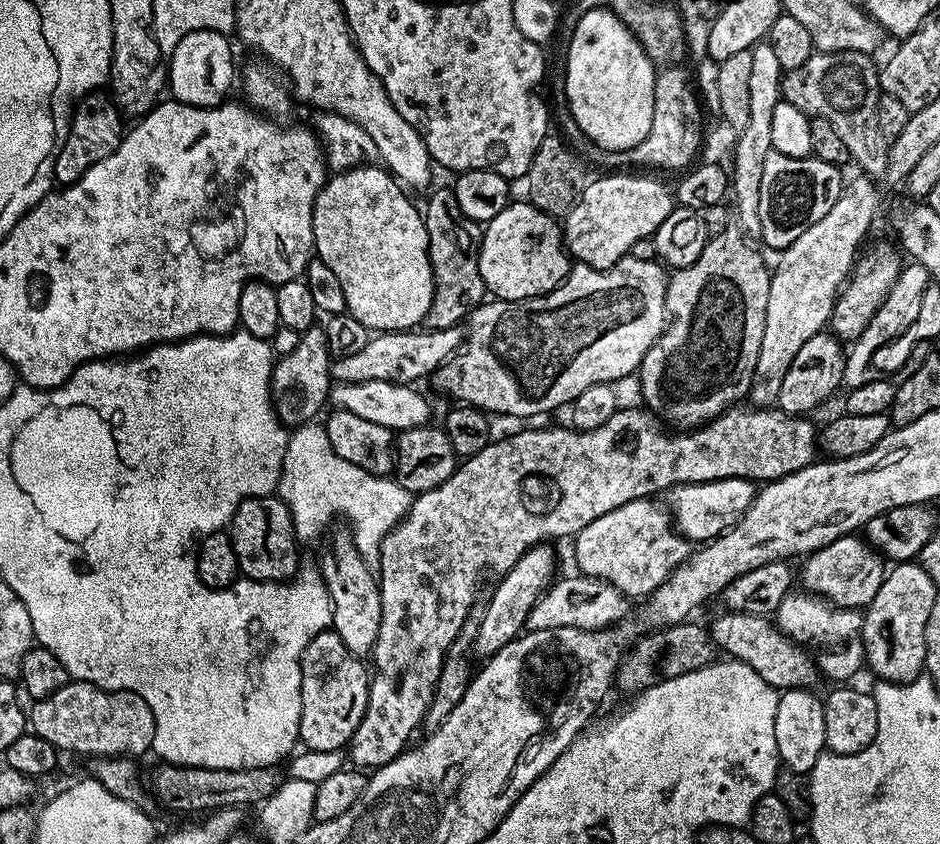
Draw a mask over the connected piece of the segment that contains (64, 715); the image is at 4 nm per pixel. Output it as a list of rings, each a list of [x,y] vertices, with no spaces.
[[[72,680],[62,686],[62,690],[54,690],[46,698],[35,701],[26,712],[26,720],[31,731],[38,738],[46,738],[61,753],[73,752],[76,756],[126,756],[140,758],[140,755],[151,749],[154,742],[154,714],[150,714],[150,706],[138,698],[133,692],[108,692],[104,688],[94,686],[85,680]]]

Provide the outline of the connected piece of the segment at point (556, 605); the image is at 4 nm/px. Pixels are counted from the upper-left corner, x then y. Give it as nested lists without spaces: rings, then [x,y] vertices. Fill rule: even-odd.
[[[575,574],[565,580],[557,579],[543,592],[530,610],[527,631],[554,630],[555,628],[581,628],[587,632],[599,632],[601,628],[615,625],[628,612],[629,597],[619,592],[610,582],[596,576]]]

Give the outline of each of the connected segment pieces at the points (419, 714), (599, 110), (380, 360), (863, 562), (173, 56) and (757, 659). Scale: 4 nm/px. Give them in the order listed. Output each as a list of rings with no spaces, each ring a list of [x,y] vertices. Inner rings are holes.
[[[733,406],[728,411],[723,412],[721,416],[715,416],[714,419],[701,427],[680,430],[675,434],[671,431],[668,431],[669,433],[663,432],[660,429],[659,422],[656,421],[659,419],[643,407],[640,407],[641,409],[621,407],[607,422],[602,422],[602,426],[585,432],[577,432],[571,426],[548,429],[528,428],[525,432],[516,432],[513,436],[506,437],[505,440],[493,439],[482,450],[478,450],[478,454],[467,457],[463,463],[456,467],[452,471],[452,476],[446,478],[446,482],[419,493],[413,499],[412,505],[408,507],[408,513],[388,531],[380,547],[378,583],[380,586],[380,601],[382,602],[382,622],[378,626],[376,644],[370,653],[370,664],[372,660],[373,665],[371,664],[371,667],[374,671],[371,673],[368,686],[366,714],[362,718],[358,730],[354,730],[351,744],[347,745],[346,748],[346,752],[352,755],[353,762],[351,761],[351,763],[360,770],[375,770],[382,767],[383,764],[389,764],[395,756],[399,756],[409,747],[410,741],[408,739],[411,738],[412,731],[415,730],[416,732],[421,727],[428,707],[431,705],[431,700],[435,696],[435,686],[439,675],[442,674],[443,662],[450,650],[451,643],[459,635],[463,623],[473,615],[472,603],[476,600],[476,587],[479,586],[480,579],[483,578],[484,571],[487,568],[496,572],[495,574],[506,573],[510,570],[510,566],[514,566],[514,562],[518,562],[518,558],[522,554],[526,554],[526,550],[530,550],[536,544],[556,542],[559,536],[575,538],[586,526],[590,526],[590,522],[594,522],[594,518],[602,518],[602,514],[610,514],[610,510],[614,510],[618,506],[626,506],[626,502],[631,500],[652,498],[657,495],[655,492],[667,493],[668,489],[673,488],[675,484],[701,484],[702,482],[714,482],[722,478],[742,478],[753,482],[767,482],[782,478],[786,474],[794,474],[817,459],[818,428],[817,425],[814,426],[808,421],[811,419],[790,416],[788,413],[779,411],[772,406],[740,407],[744,406]]]
[[[594,8],[588,13],[582,14],[580,20],[574,24],[568,46],[568,65],[565,68],[565,92],[570,114],[574,114],[574,120],[582,130],[582,134],[586,134],[586,138],[594,141],[599,148],[614,150],[615,152],[630,150],[634,146],[638,146],[638,142],[642,142],[642,138],[646,138],[646,134],[650,134],[650,122],[654,122],[654,90],[656,89],[656,75],[658,73],[657,67],[645,54],[643,46],[639,44],[638,38],[635,37],[635,34],[623,24],[611,9]]]
[[[463,327],[428,328],[427,330],[409,330],[407,332],[377,332],[366,342],[363,350],[355,354],[335,357],[331,361],[331,379],[338,384],[353,384],[354,382],[394,382],[395,384],[415,385],[416,380],[431,377],[433,372],[447,362],[451,356],[460,351],[466,335]]]
[[[859,535],[843,536],[830,546],[822,546],[811,553],[803,561],[804,584],[809,593],[827,600],[829,604],[838,608],[863,610],[878,594],[878,586],[882,586],[886,575],[886,561],[867,539]]]
[[[198,30],[186,34],[170,54],[166,64],[166,84],[171,95],[181,104],[195,108],[215,108],[225,103],[228,91],[234,87],[234,81],[228,76],[228,67],[234,63],[229,37],[222,32]]]
[[[727,610],[721,611],[721,613],[721,616],[714,617],[712,624],[710,623],[712,640],[715,641],[725,657],[739,660],[740,663],[750,666],[750,670],[758,673],[768,683],[769,688],[808,690],[813,687],[812,683],[816,679],[821,679],[822,673],[816,667],[813,653],[773,626],[769,617],[750,616],[745,612],[729,612]]]

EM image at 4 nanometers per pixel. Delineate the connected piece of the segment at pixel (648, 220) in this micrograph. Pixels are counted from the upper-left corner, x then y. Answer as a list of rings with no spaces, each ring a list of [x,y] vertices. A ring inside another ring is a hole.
[[[604,174],[601,180],[589,179],[584,185],[576,205],[568,211],[562,220],[564,247],[569,257],[581,264],[589,264],[591,268],[609,268],[631,253],[634,242],[655,237],[658,226],[666,222],[672,213],[674,196],[664,184],[651,180],[648,174]]]

